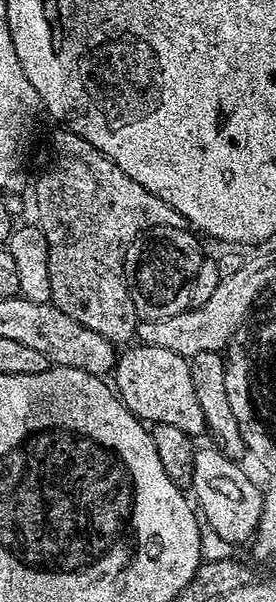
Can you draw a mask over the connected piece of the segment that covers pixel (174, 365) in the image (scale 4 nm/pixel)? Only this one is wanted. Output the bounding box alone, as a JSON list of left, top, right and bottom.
[111,344,206,436]

